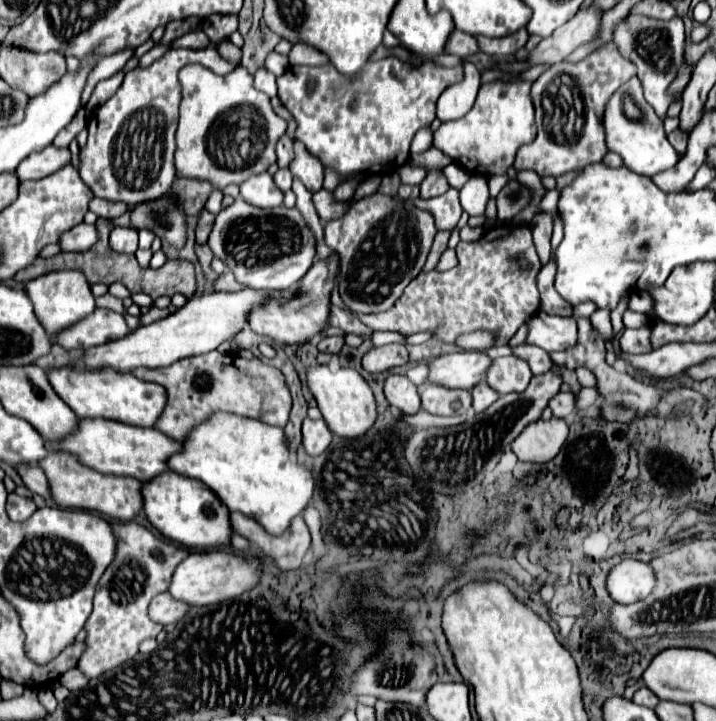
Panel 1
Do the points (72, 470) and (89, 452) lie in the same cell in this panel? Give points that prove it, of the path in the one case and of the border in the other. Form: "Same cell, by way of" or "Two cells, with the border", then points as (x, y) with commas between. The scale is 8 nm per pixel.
Two cells, with the border (49, 451), (74, 454), (81, 464), (94, 468), (97, 472), (117, 476), (132, 476), (144, 483)

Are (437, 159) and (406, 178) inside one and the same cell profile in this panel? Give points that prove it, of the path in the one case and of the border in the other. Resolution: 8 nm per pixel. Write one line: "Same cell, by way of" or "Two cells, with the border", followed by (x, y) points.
Two cells, with the border (408, 165), (410, 167), (422, 166), (423, 168), (425, 168), (425, 170), (427, 170), (428, 173)

